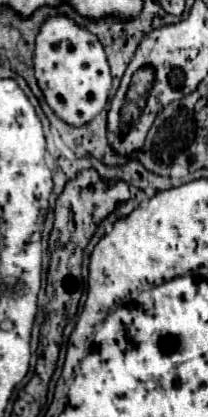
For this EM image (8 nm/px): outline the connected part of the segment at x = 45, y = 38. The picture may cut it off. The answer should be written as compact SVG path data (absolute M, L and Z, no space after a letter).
M66 16L48 18L42 24L34 50L34 76L48 106L70 126L92 122L108 102L112 76L104 48L94 34L82 30Z

